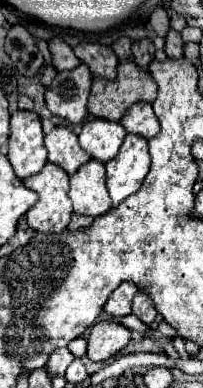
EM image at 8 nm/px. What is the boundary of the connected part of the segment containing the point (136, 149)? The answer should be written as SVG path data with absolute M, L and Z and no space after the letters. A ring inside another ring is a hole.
M127 135L117 157L105 163L107 189L111 195L111 207L117 207L129 195L141 189L143 179L149 173L149 149L147 141L139 135Z

